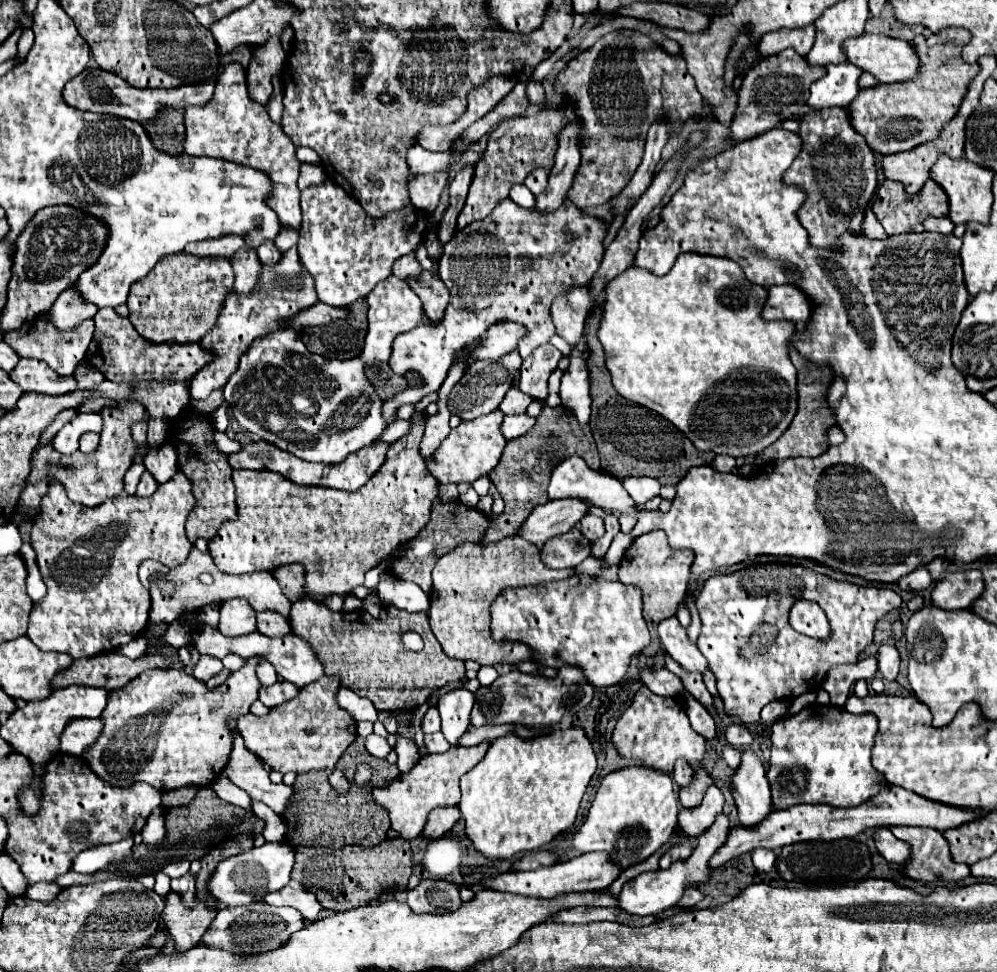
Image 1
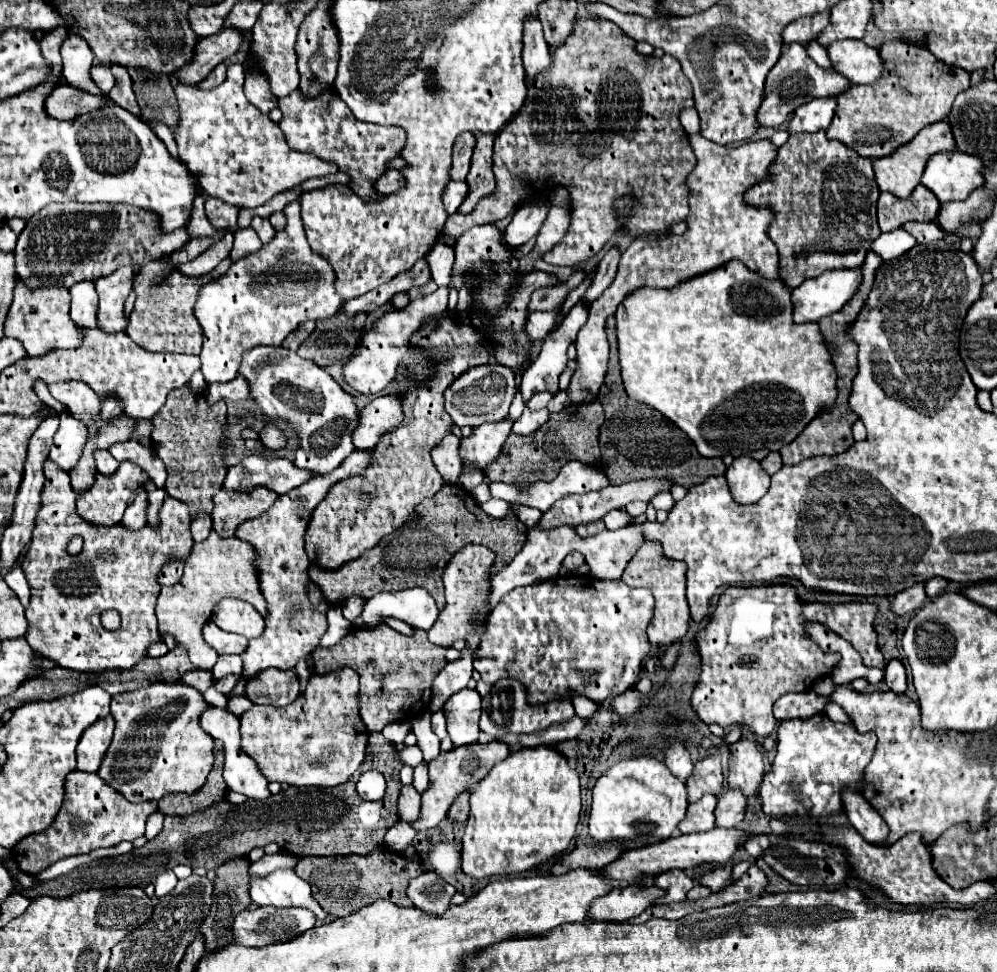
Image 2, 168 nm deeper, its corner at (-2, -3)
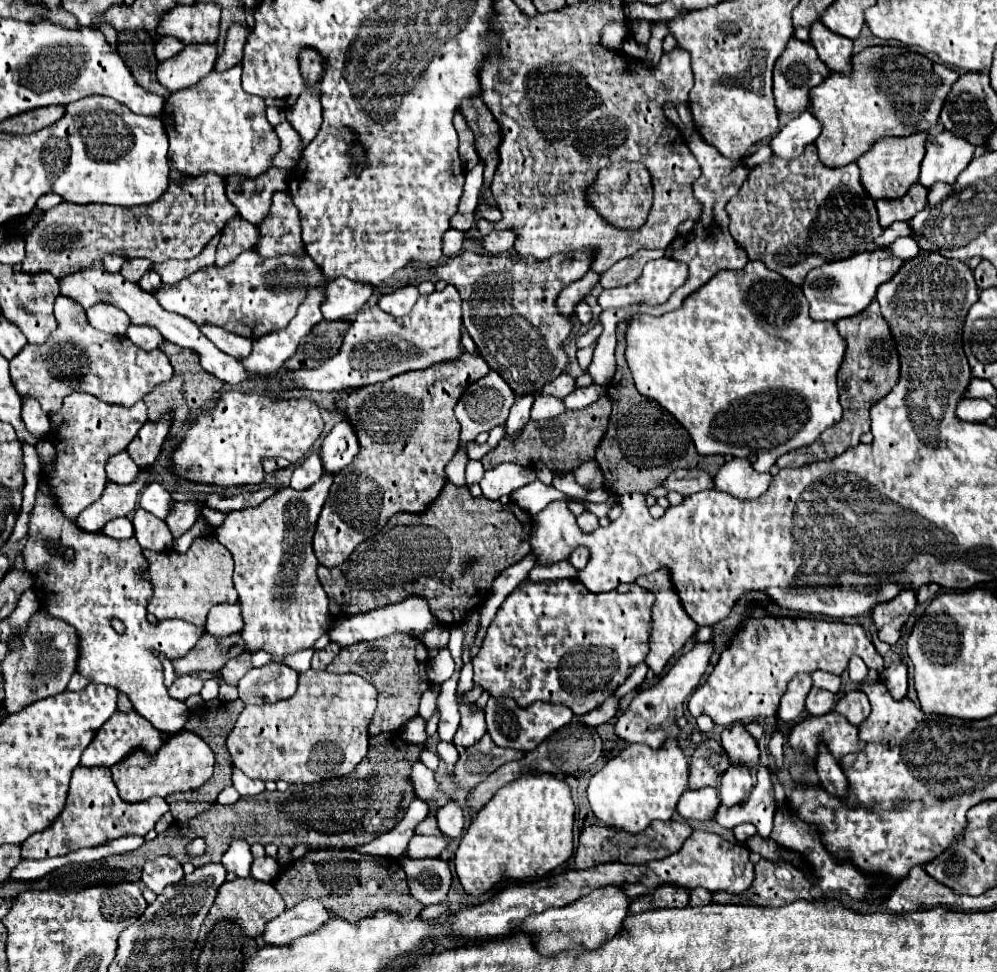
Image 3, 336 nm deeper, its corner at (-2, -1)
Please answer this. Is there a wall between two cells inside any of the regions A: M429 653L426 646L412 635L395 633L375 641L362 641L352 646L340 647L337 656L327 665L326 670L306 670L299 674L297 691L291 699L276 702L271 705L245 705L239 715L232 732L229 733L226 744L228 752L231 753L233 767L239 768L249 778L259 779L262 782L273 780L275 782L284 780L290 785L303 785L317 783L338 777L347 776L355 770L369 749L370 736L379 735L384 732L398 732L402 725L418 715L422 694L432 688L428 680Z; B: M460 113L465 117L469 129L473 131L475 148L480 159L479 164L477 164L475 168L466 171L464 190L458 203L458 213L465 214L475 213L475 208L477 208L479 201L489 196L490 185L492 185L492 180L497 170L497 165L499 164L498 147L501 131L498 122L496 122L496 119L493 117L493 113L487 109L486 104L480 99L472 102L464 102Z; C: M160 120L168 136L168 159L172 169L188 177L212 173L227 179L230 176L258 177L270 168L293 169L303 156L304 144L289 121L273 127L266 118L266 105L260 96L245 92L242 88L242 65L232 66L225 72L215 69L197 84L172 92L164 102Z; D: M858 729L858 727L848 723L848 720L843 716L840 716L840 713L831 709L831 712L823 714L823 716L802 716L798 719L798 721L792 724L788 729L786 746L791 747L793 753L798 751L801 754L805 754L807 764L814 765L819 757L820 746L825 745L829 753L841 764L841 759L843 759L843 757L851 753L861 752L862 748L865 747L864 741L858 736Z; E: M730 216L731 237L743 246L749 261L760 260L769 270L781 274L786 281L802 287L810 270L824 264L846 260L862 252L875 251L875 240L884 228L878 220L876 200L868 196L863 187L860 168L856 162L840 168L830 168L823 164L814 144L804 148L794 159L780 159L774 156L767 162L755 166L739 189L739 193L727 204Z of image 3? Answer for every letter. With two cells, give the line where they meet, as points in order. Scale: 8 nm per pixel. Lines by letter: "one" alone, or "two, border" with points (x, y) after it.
A: two, border (325, 671), (352, 672), (372, 685), (377, 694), (376, 706), (367, 726), (370, 735)
B: two, border (480, 161), (483, 165), (481, 198)
C: two, border (274, 127), (274, 132), (279, 140), (279, 150), (271, 160), (274, 166)
D: one
E: one

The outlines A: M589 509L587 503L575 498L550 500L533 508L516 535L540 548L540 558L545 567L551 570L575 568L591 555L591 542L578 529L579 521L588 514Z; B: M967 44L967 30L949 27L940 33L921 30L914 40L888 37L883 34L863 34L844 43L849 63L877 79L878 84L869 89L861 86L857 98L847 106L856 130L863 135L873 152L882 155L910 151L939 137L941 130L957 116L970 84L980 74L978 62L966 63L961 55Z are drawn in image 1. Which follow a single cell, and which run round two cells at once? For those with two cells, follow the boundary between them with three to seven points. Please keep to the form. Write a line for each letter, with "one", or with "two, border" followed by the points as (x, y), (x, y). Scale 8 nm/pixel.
A: two, border (577, 526), (574, 525), (570, 529), (548, 538), (540, 548)
B: two, border (912, 40), (912, 45), (919, 56), (919, 73), (907, 81), (878, 83)

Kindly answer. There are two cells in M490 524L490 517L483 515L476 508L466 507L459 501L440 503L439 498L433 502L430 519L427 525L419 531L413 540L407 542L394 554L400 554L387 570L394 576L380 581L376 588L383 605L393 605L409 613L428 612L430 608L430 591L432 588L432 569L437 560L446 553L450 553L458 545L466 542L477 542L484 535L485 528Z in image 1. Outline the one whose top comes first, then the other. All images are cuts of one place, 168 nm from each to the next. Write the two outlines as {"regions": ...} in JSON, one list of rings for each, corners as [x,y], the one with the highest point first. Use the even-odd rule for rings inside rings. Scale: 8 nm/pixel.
{"regions":[[[[439,498],[433,502],[430,519],[427,525],[419,531],[413,540],[407,542],[401,549],[395,550],[394,554],[400,554],[387,570],[394,578],[412,581],[419,585],[425,593],[430,594],[432,588],[432,569],[437,560],[446,553],[450,553],[458,545],[466,542],[477,542],[484,535],[485,528],[490,524],[490,517],[483,515],[476,508],[466,507],[459,501],[440,503]]],[[[404,579],[380,581],[376,595],[383,605],[393,605],[409,613],[428,612],[430,608],[430,594],[425,593],[419,585]]]]}

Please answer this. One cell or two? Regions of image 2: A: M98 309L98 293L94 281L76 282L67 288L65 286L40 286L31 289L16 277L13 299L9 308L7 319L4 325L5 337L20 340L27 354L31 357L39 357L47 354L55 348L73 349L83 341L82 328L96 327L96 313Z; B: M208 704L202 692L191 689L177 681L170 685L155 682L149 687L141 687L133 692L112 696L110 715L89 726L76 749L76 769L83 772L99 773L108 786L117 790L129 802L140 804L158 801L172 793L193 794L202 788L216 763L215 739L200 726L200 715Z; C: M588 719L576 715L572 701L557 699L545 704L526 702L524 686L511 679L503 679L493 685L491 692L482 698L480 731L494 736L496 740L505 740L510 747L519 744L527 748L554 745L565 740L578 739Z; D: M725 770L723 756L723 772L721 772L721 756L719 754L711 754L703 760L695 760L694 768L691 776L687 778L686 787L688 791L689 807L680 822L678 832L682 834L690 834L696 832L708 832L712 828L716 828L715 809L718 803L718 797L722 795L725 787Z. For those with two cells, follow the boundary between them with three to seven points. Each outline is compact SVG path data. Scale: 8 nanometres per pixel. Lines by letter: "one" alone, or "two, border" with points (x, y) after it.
A: two, border (68, 288), (70, 295), (69, 317), (81, 328)
B: two, border (110, 714), (114, 720), (113, 734), (100, 762), (98, 772)
C: two, border (576, 715), (565, 721), (549, 725), (539, 731), (520, 734), (508, 732), (504, 738)
D: two, border (717, 797), (708, 792), (690, 803)

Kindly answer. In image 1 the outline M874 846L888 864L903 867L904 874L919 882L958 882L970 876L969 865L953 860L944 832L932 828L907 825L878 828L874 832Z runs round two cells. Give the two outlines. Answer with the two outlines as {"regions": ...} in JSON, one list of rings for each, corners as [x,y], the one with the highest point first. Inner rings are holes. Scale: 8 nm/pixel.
{"regions":[[[[899,825],[889,827],[890,831],[897,837],[909,843],[911,856],[909,863],[903,866],[903,873],[907,876],[919,880],[919,882],[955,882],[970,876],[970,866],[957,863],[950,853],[949,840],[945,838],[944,832],[939,832],[927,827],[911,827]]],[[[889,828],[875,829],[874,832],[875,851],[880,854],[888,864],[903,867],[911,861],[911,847],[906,841],[897,839]]]]}

